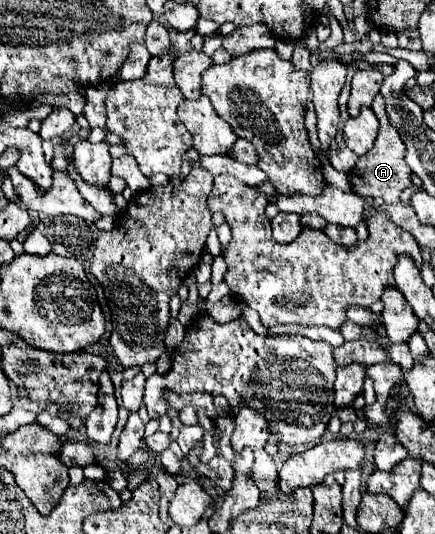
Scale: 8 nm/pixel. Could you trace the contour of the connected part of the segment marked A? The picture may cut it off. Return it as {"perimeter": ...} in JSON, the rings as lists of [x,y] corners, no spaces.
{"perimeter":[[[377,95],[373,99],[371,109],[377,115],[381,127],[379,127],[379,135],[377,135],[377,141],[375,141],[375,147],[367,155],[363,155],[363,157],[357,159],[355,167],[349,173],[351,189],[353,189],[353,193],[357,193],[361,197],[383,197],[385,203],[397,203],[399,201],[399,195],[403,193],[403,189],[407,189],[407,187],[413,185],[411,183],[411,169],[405,163],[407,147],[401,141],[399,131],[389,123],[383,95]]]}

